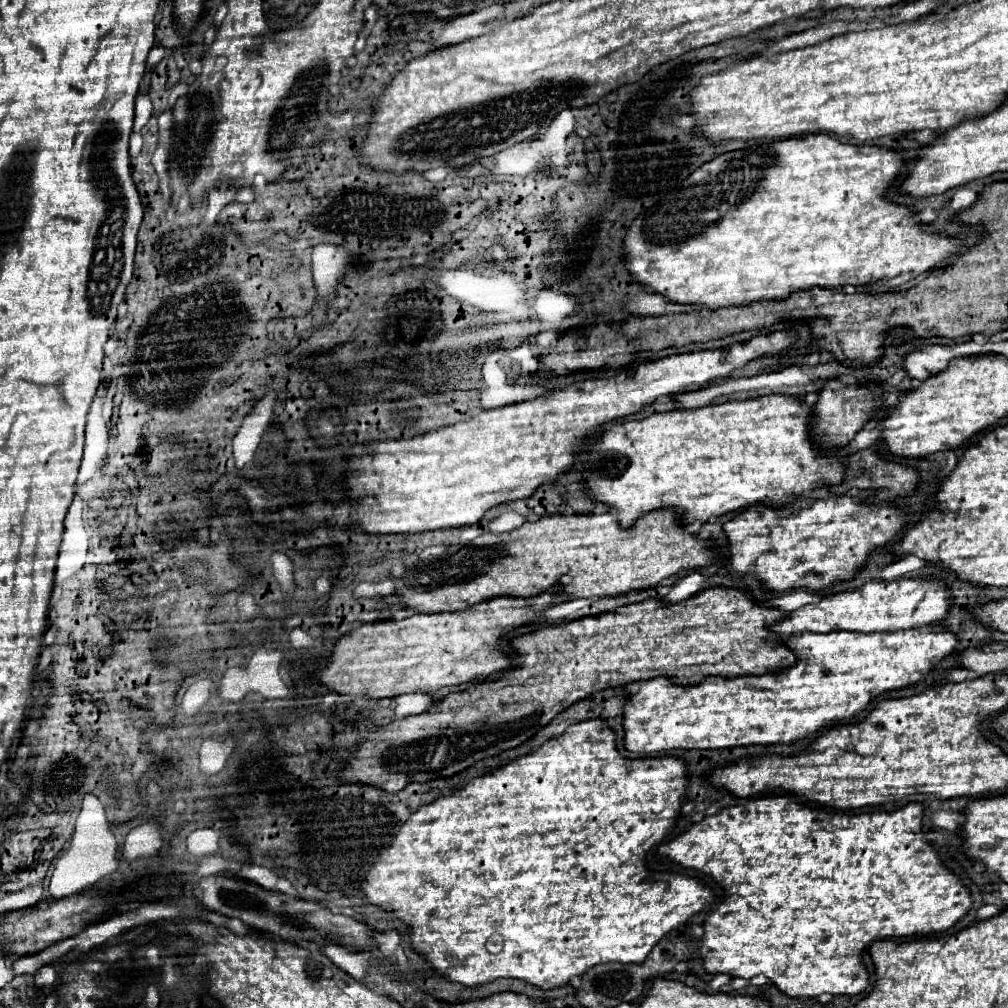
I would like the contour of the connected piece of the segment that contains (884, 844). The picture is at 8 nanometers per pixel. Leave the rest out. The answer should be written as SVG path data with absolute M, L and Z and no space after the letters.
M766 796L754 798L746 801L744 805L734 805L734 807L724 807L716 815L704 817L700 823L694 823L690 829L682 831L678 837L674 837L668 843L662 843L656 849L658 859L668 859L684 869L698 869L706 875L710 875L724 891L722 903L714 905L702 927L702 947L708 951L700 951L702 957L702 967L706 973L726 973L730 977L742 977L742 979L752 979L756 975L766 975L784 995L788 997L818 997L820 993L828 995L858 995L868 987L868 971L862 963L862 951L878 941L878 939L896 939L896 937L910 937L916 933L938 933L950 929L960 917L964 917L970 911L972 897L968 889L960 883L960 879L950 873L940 859L936 857L936 851L932 849L930 843L922 839L922 805L912 803L906 807L896 809L894 813L886 811L866 811L866 813L826 813L818 809L810 809L806 805L798 805L791 796Z

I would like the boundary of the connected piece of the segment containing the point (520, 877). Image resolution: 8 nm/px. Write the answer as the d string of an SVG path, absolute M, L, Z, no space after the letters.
M592 719L574 723L562 735L548 739L536 751L520 757L520 761L514 759L494 773L472 779L460 791L438 797L434 803L422 805L414 815L410 815L410 819L406 819L390 845L378 853L374 867L366 871L360 883L360 891L366 895L366 901L370 905L380 907L382 911L392 911L394 917L408 927L412 949L420 953L432 965L432 969L450 983L462 983L472 987L480 983L490 983L500 977L510 977L532 983L538 989L554 989L566 985L576 975L584 975L590 967L598 963L642 963L652 947L668 931L680 927L692 915L716 901L712 889L708 889L700 881L678 873L650 873L644 863L646 855L654 851L662 843L662 839L676 827L676 817L686 783L686 763L682 759L624 759L616 749L614 733L606 727L606 721Z

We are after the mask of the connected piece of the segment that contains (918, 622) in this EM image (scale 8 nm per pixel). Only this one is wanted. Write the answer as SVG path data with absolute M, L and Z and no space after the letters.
M902 579L902 581L868 581L854 591L844 591L836 595L826 595L818 603L804 605L786 615L784 621L772 623L770 629L786 637L790 633L814 631L814 633L830 633L830 631L898 631L898 629L914 629L928 627L936 621L944 619L950 609L950 591L942 581L924 581L924 579Z

